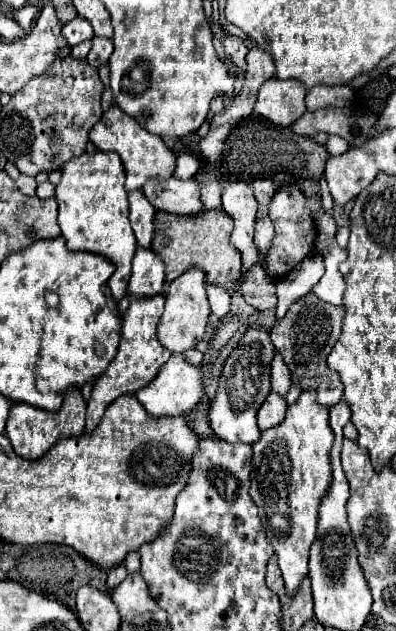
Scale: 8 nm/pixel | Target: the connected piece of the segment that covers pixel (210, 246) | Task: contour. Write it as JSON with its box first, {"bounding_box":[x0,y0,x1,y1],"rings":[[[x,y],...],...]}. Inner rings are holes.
{"bounding_box":[152,210,242,294],"rings":[[[206,210],[198,218],[182,218],[170,212],[156,212],[154,226],[156,236],[152,242],[152,250],[164,260],[166,284],[176,280],[192,266],[196,266],[208,276],[208,284],[222,286],[230,294],[236,292],[236,284],[240,282],[242,274],[242,260],[238,250],[230,242],[232,218],[224,210]]]}

